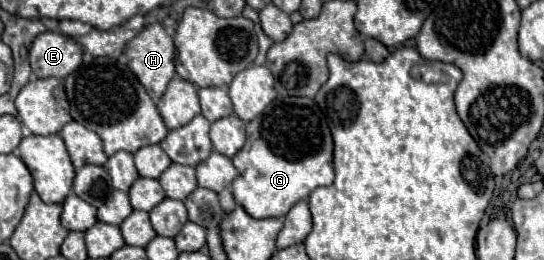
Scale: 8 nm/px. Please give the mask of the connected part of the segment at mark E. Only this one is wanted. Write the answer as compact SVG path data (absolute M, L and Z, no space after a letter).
M44 31L30 47L30 67L38 77L64 79L82 63L80 45L62 33Z

